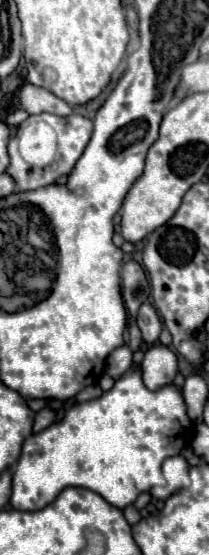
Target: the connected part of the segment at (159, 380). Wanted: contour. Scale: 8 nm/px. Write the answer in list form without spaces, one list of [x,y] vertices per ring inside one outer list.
[[[160,343],[148,347],[142,361],[142,377],[148,389],[160,389],[164,385],[170,385],[176,373],[178,373],[178,359],[170,347]]]

